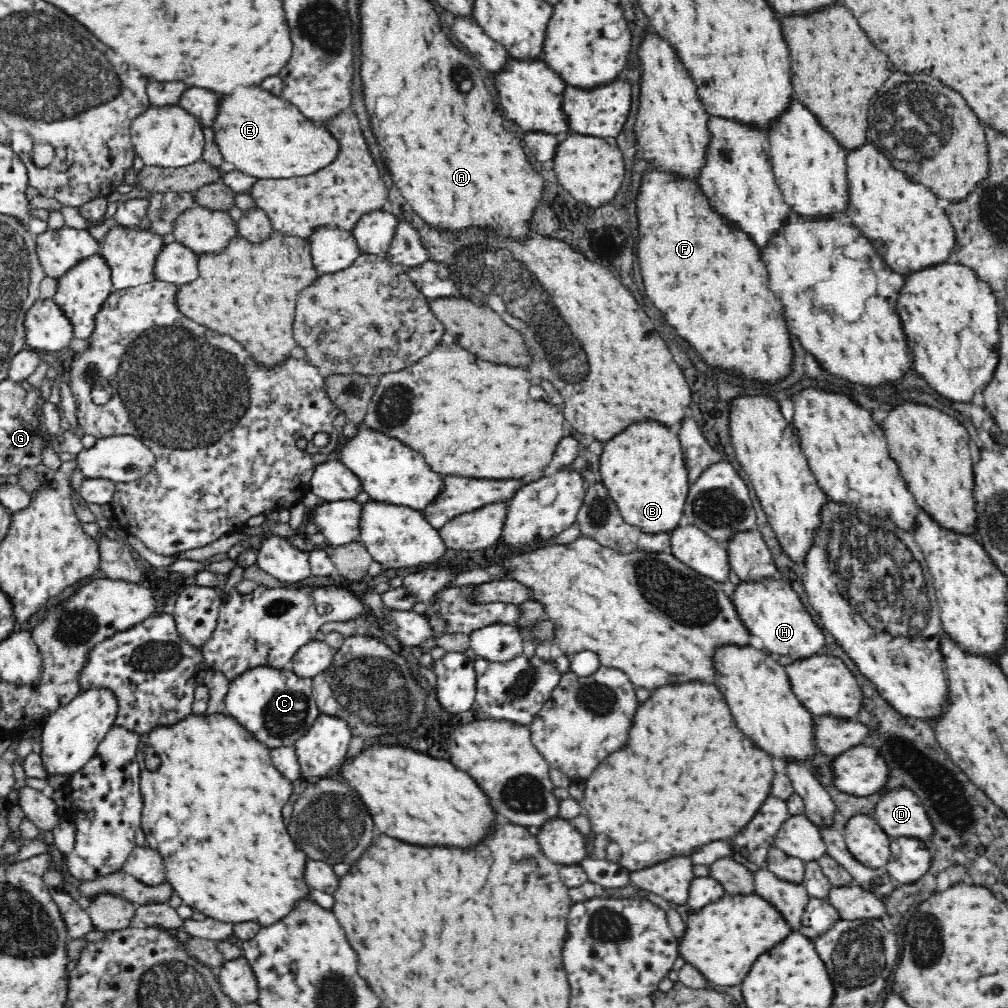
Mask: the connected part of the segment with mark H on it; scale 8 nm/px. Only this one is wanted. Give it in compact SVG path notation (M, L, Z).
M774 578L763 580L761 583L741 581L736 585L735 593L731 596L737 605L737 611L746 622L746 627L754 637L762 639L766 652L786 655L796 660L812 658L820 655L820 650L826 646L826 634L816 624L816 620L806 611L798 594L787 580Z

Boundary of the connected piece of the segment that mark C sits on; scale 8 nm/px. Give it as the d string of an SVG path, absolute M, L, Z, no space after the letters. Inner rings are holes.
M258 667L234 680L225 697L225 705L231 716L249 730L256 740L271 749L292 747L322 714L314 697L313 684L312 678L300 677L290 668L276 671L268 667Z

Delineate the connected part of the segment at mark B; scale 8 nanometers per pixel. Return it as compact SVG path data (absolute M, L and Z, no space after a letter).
M640 423L637 426L630 426L626 432L603 444L603 453L599 461L603 483L619 506L623 519L644 534L672 536L673 532L680 527L691 487L685 452L678 430L670 430L670 427L662 428L658 423Z

